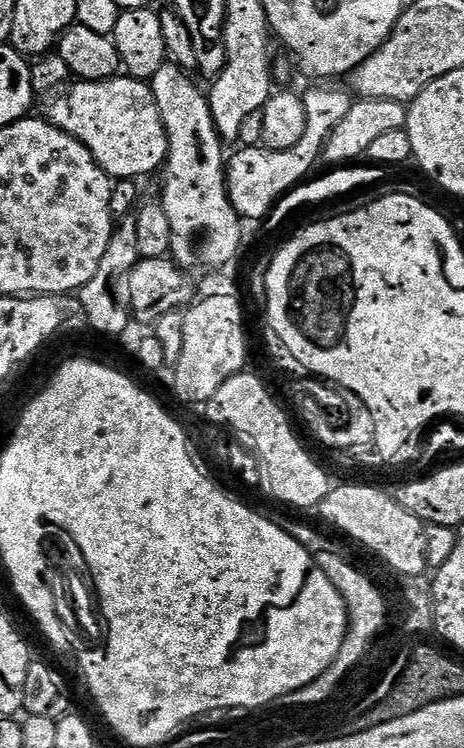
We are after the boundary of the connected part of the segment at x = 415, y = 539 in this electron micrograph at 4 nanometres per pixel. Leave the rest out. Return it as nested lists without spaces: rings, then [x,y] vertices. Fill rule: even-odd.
[[[344,484],[341,488],[333,487],[327,498],[319,504],[318,512],[321,512],[336,528],[341,528],[352,540],[357,540],[364,548],[369,548],[376,556],[381,556],[396,572],[401,572],[404,578],[423,576],[429,571],[426,554],[426,538],[424,521],[414,514],[410,514],[400,505],[395,495],[379,492],[368,484]]]

